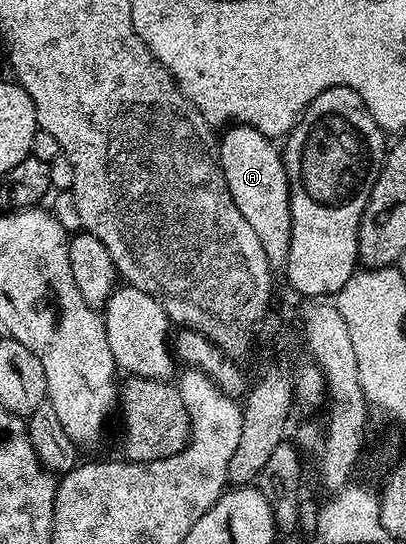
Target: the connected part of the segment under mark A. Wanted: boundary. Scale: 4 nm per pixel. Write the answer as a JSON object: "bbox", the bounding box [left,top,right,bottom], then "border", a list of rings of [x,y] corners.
{"bbox":[218,125,290,269],"border":[[[230,125],[218,139],[218,156],[236,209],[244,216],[244,221],[252,225],[264,253],[274,269],[285,268],[290,248],[290,182],[286,177],[286,167],[282,163],[281,150],[275,140],[269,139],[251,127]]]}

